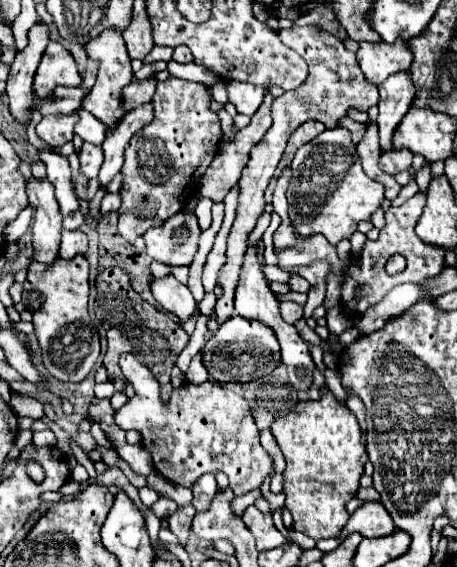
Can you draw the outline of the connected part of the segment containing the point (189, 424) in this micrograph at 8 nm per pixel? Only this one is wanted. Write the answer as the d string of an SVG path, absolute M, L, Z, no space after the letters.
M123 353L119 365L123 369L123 375L127 377L127 381L135 387L137 395L131 401L127 401L119 411L115 411L113 419L121 429L137 429L141 433L143 447L153 455L153 465L165 479L169 479L171 483L181 485L181 487L193 487L193 483L201 475L223 471L229 477L231 491L235 495L243 495L253 489L259 489L263 485L263 481L273 473L273 459L259 443L259 429L255 425L255 419L251 415L251 409L249 409L249 403L245 397L241 397L241 395L225 389L221 383L209 379L201 385L185 383L183 387L175 389L171 401L167 405L163 405L159 399L159 383L146 365L139 363L131 353Z

